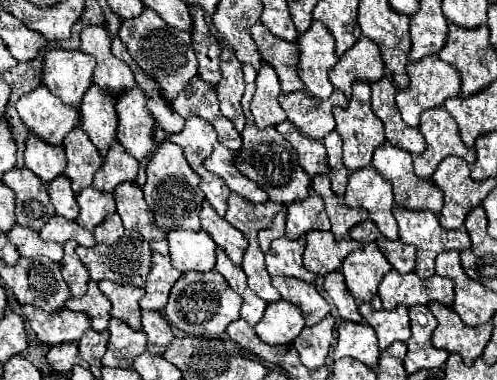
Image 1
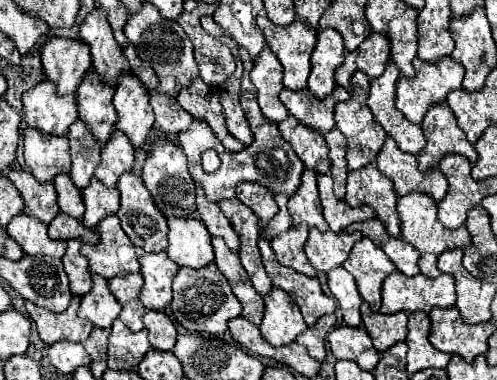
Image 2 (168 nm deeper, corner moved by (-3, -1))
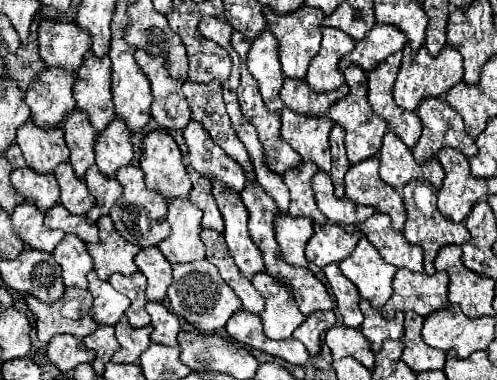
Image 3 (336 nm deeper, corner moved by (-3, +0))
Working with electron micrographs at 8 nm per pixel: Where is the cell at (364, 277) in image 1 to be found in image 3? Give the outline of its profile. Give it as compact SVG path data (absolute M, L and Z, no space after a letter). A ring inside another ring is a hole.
M362 236L354 252L340 262L340 270L354 282L360 298L380 310L392 294L392 278L398 268L384 262L380 252Z

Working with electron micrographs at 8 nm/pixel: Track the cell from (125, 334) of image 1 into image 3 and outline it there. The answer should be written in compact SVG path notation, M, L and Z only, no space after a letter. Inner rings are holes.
M124 316L118 324L116 324L116 340L120 344L120 352L116 352L112 356L112 362L116 364L126 364L126 362L138 362L140 354L150 346L150 334L152 334L152 326L144 326L144 328L132 328L128 318Z

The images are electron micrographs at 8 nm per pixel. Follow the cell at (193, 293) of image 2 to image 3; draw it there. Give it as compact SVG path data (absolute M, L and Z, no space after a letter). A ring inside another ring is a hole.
M208 260L188 262L188 264L174 264L174 282L168 288L170 308L174 314L186 318L190 324L194 324L200 332L214 334L216 330L224 328L228 318L242 308L240 298L234 294L234 290L220 278L216 266Z

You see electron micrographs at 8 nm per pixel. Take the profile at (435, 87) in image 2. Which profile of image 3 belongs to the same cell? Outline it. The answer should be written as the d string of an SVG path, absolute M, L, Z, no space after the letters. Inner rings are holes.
M420 46L420 50L416 54L412 54L410 48L408 48L404 58L402 58L402 66L400 66L398 78L394 82L394 100L404 110L416 110L420 100L424 100L428 96L442 96L454 84L458 84L460 80L462 80L462 58L460 58L458 50L454 50L450 46L444 46L440 56L432 58L428 54L426 46Z

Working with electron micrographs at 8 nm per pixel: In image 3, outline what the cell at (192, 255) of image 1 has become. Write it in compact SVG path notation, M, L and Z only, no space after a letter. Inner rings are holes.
M188 198L168 200L168 222L172 236L160 242L160 252L170 264L194 262L204 258L204 244L200 240L200 210Z

